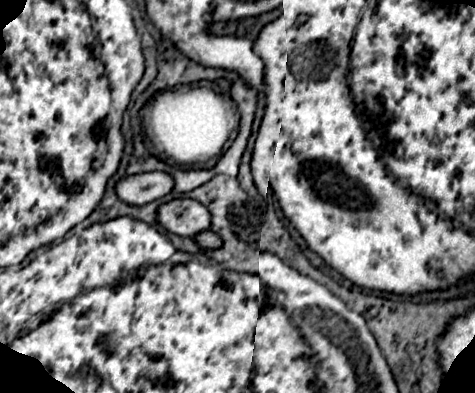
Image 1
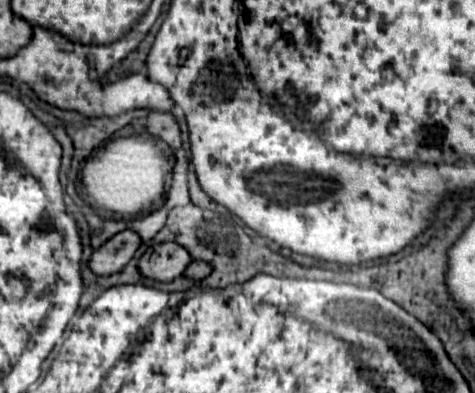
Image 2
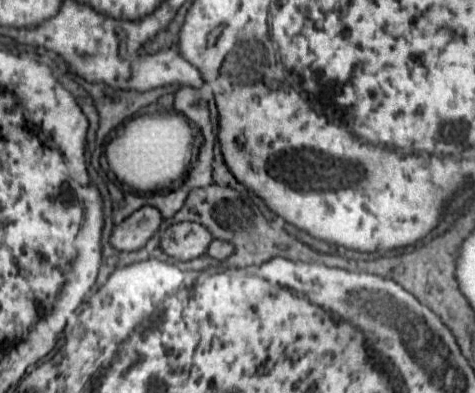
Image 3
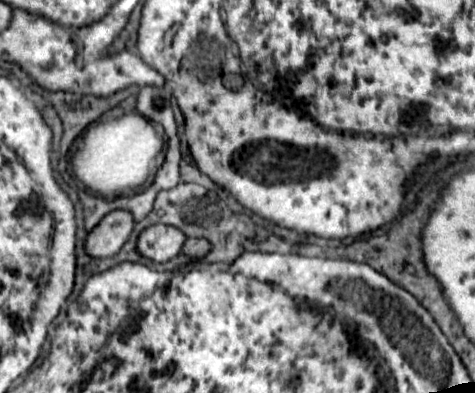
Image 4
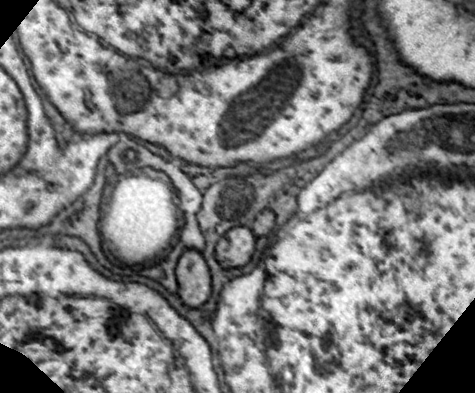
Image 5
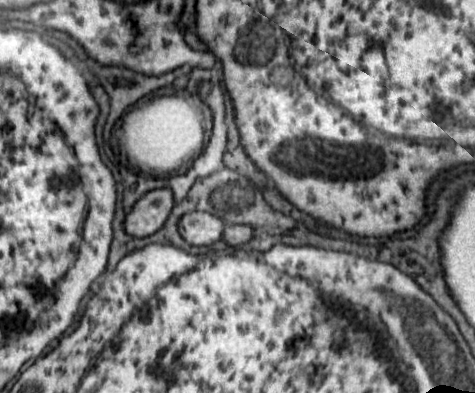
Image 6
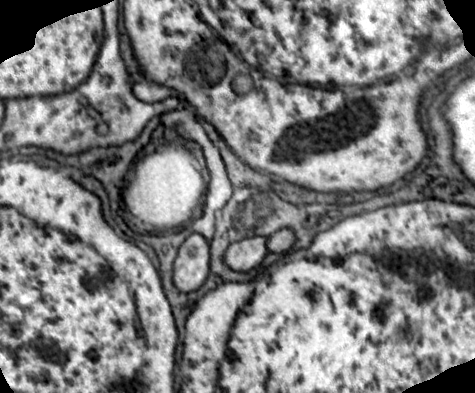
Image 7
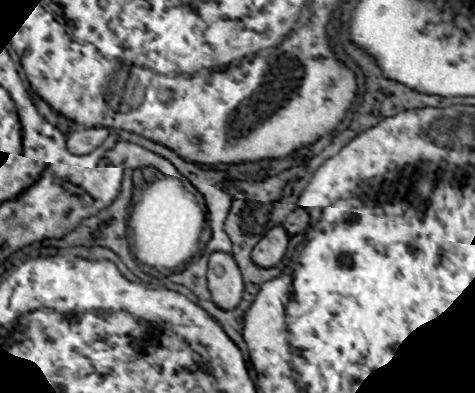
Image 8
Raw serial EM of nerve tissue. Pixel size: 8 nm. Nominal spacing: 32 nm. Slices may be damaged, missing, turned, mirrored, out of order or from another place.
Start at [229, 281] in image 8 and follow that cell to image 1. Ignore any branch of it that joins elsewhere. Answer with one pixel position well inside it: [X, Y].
[138, 189]

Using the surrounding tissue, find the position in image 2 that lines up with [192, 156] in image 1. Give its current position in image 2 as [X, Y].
[140, 204]

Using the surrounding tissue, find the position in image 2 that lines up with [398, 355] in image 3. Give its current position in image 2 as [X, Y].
[387, 364]

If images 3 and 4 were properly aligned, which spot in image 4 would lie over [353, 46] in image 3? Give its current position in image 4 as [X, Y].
[307, 35]

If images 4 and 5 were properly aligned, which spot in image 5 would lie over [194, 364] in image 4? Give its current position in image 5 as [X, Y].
[344, 310]

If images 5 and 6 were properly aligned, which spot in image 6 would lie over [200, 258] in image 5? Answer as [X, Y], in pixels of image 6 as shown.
[165, 206]

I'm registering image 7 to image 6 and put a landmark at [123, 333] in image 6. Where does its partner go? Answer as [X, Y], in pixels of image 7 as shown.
[221, 385]

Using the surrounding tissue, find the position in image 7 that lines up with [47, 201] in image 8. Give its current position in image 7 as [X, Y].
[69, 113]

